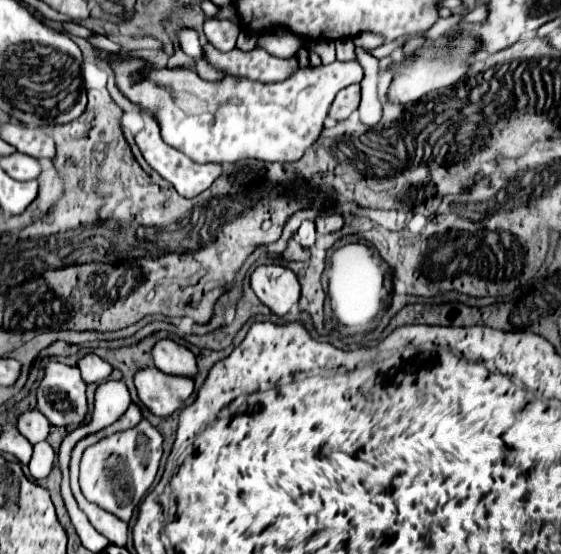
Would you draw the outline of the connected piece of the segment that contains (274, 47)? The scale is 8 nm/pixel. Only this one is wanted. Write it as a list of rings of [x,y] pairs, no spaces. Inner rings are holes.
[[[286,32],[286,34],[262,34],[256,40],[256,48],[264,48],[268,54],[278,58],[290,58],[300,50],[298,36]]]

